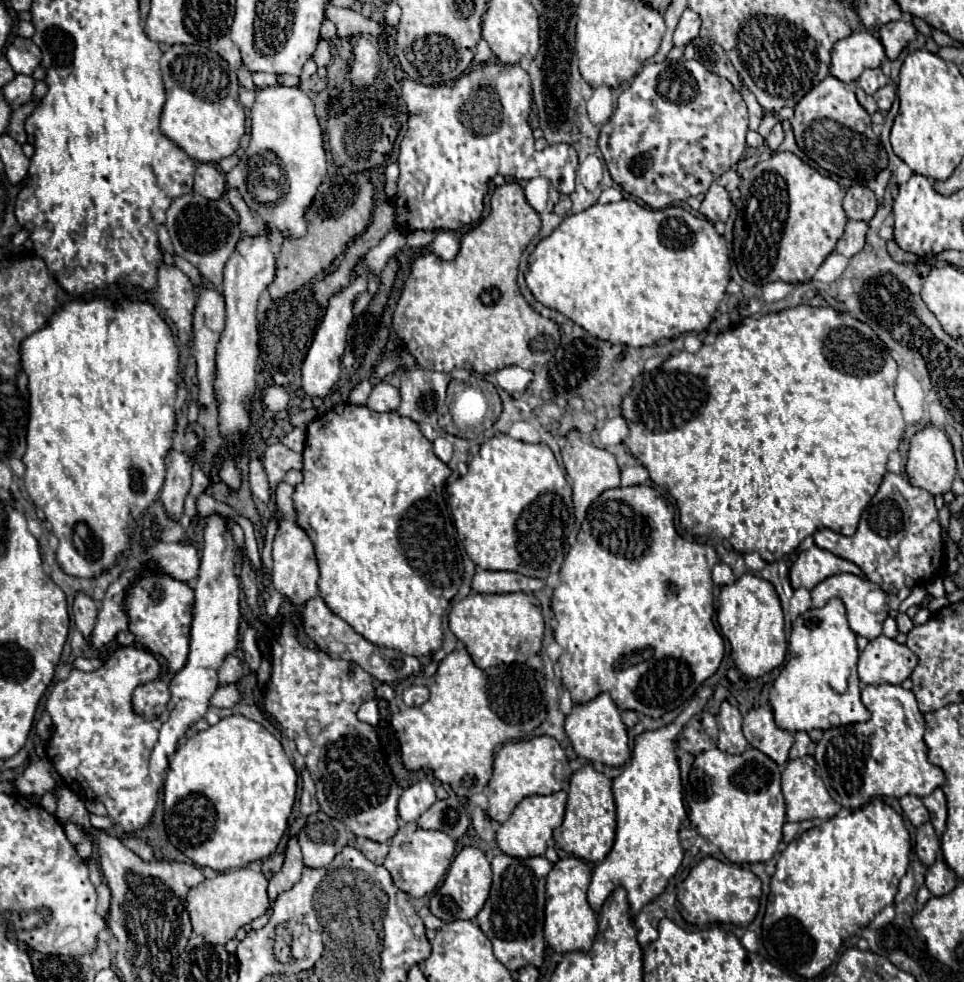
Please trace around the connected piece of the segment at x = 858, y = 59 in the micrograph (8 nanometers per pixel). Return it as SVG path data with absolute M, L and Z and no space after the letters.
M854 31L832 49L830 73L844 83L852 83L864 69L880 67L886 59L882 41L868 31Z

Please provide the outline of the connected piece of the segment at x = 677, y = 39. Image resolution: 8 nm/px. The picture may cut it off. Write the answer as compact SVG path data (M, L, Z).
M686 9L674 31L674 45L684 47L698 35L698 31L700 31L700 17L692 9Z

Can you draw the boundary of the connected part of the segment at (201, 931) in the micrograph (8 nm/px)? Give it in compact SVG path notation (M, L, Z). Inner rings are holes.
M250 867L218 873L212 879L204 879L196 887L192 887L186 897L188 903L186 907L192 919L194 933L204 937L212 945L224 945L236 935L240 927L248 925L250 921L266 913L270 905L266 887L268 887L268 879L262 873L252 871Z

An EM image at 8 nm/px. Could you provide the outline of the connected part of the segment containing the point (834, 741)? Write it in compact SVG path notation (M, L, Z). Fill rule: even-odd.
M866 685L862 689L862 703L872 715L870 721L828 729L824 731L824 737L816 745L814 759L818 763L822 781L826 783L826 789L832 795L832 799L838 801L842 807L855 810L874 797L896 797L896 799L904 795L926 797L934 789L938 789L946 781L946 777L938 765L932 765L928 761L928 747L924 743L925 720L918 709L914 693L900 685Z

